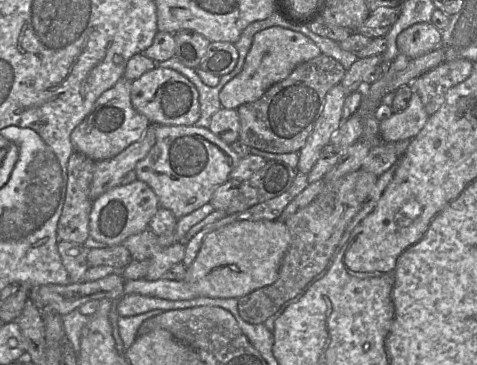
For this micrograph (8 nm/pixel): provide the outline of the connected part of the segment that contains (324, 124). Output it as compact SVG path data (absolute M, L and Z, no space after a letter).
M340 83L327 92L321 114L305 146L298 152L299 162L296 171L308 175L312 170L322 149L329 143L332 135L343 122L343 106L348 95L349 93Z

